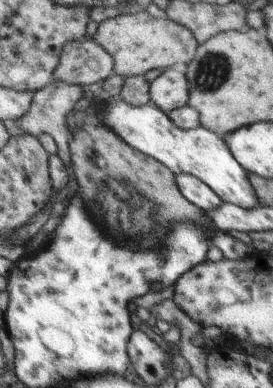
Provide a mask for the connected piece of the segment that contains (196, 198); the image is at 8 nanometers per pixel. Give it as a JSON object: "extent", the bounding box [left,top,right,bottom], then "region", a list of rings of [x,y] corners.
{"extent":[175,173,224,211],"region":[[[180,173],[175,176],[176,188],[192,204],[195,204],[203,211],[217,209],[224,202],[223,200],[198,177],[188,173]]]}

